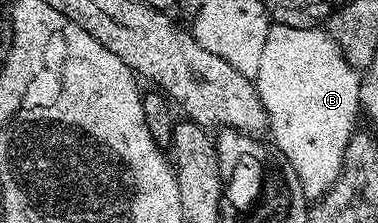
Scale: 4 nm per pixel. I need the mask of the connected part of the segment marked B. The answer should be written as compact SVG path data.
M274 23L268 33L268 37L264 41L264 49L260 54L258 54L258 56L260 57L260 69L258 70L256 86L260 101L266 110L269 134L274 134L274 139L272 138L273 146L277 148L279 152L282 150L283 153L286 154L287 160L285 159L285 162L289 164L296 175L300 177L300 185L305 187L307 192L314 193L314 191L318 191L317 193L325 193L329 191L330 186L333 185L340 177L342 166L348 157L349 151L346 150L349 149L350 138L354 135L354 122L357 121L358 115L360 119L360 100L358 94L362 88L362 80L359 72L352 65L348 65L348 61L344 61L344 57L340 53L340 49L336 45L336 41L332 41L329 31L319 29L317 27L296 29L291 26L284 25L283 23Z

